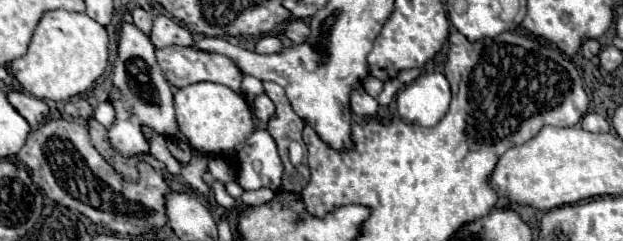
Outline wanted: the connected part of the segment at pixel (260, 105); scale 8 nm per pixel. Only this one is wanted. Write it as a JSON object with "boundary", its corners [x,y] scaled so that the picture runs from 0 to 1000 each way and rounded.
{"boundary":[[[425,386],[422,394],[413,394],[403,444],[406,444],[409,485],[416,485],[422,510],[429,510],[441,477],[441,436],[438,436],[438,419]]]}

